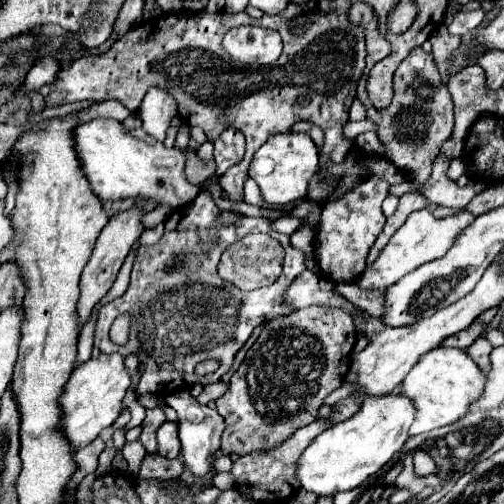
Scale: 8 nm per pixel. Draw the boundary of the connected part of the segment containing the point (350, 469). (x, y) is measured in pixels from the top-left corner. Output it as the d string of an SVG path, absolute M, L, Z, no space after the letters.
M389 393L387 397L367 397L361 409L347 421L335 423L323 431L301 455L297 477L303 489L315 495L335 495L359 487L367 477L377 473L409 439L409 427L415 417L415 405L407 397Z

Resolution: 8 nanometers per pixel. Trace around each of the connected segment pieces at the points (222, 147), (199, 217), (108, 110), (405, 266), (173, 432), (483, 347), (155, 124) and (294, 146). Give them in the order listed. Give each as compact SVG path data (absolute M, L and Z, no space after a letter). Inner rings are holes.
M227 129L215 141L215 163L217 173L225 173L229 167L237 165L245 153L245 137L237 129Z
M201 191L189 205L175 209L175 213L165 221L165 233L161 241L151 247L139 247L131 271L129 289L119 299L101 307L97 315L95 345L101 349L101 353L117 351L123 357L137 353L139 361L145 363L145 373L141 375L137 393L167 397L173 391L181 389L183 381L187 385L217 383L221 375L231 367L235 353L243 347L243 343L259 323L291 313L291 309L283 307L283 291L301 271L307 269L305 253L289 243L289 235L271 231L269 219L243 217L241 223L223 227L215 223L217 215L219 209L207 191ZM249 233L269 233L271 237L275 237L285 249L285 263L281 277L273 285L253 291L241 291L235 285L221 281L221 277L217 275L217 263L221 259L221 253L231 243ZM177 255L183 255L179 269L175 269L173 265ZM165 267L171 267L171 271L165 271ZM125 311L131 313L129 343L117 347L109 339L109 327L115 317ZM207 359L217 359L221 365L215 373L201 377L195 373L195 367Z
M117 99L93 103L89 108L75 114L82 121L89 121L97 117L115 117L115 119L123 121L129 115L131 115L131 111L127 111L127 108Z
M427 209L411 213L407 217L407 221L397 229L397 233L389 239L389 243L385 245L385 249L381 251L377 261L373 265L367 265L367 269L359 277L357 285L361 289L381 289L381 287L389 287L389 285L397 283L403 275L411 273L419 265L443 257L451 249L451 243L455 243L459 233L463 233L463 229L467 229L473 221L475 221L475 217L467 209L463 209L451 217L443 217L443 219L435 219Z
M167 421L157 431L159 455L175 459L179 455L179 429L175 429L175 421Z
M479 337L471 347L467 347L469 357L479 365L479 369L483 369L483 373L491 371L491 361L489 361L489 353L491 353L491 343L485 337Z
M153 87L151 91L147 91L141 107L139 107L139 117L143 121L143 131L147 131L149 135L153 135L159 141L165 141L165 133L173 121L173 117L177 117L177 105L175 99L159 87Z
M287 133L271 137L253 157L249 177L261 187L263 199L269 205L289 205L307 197L307 185L317 173L319 151L307 133Z

